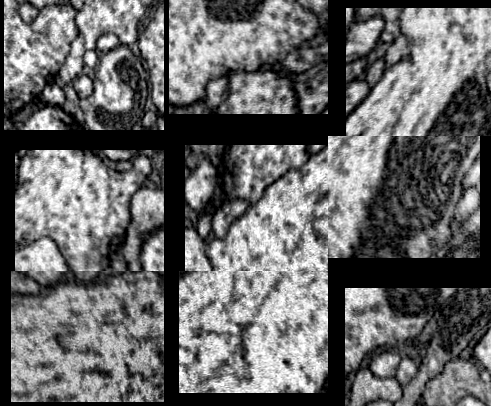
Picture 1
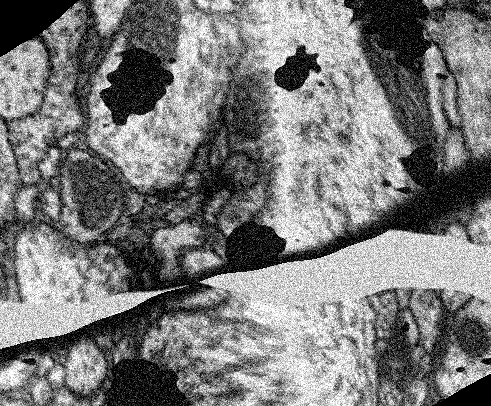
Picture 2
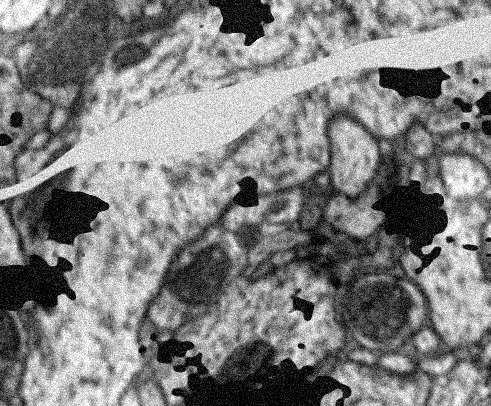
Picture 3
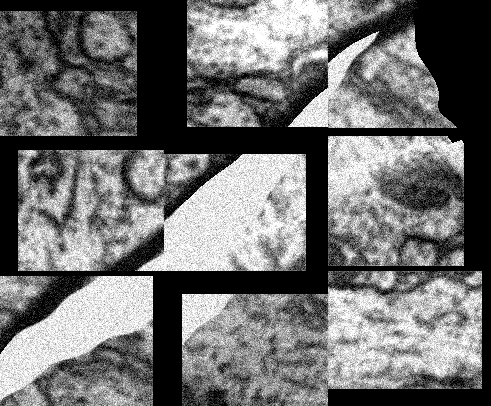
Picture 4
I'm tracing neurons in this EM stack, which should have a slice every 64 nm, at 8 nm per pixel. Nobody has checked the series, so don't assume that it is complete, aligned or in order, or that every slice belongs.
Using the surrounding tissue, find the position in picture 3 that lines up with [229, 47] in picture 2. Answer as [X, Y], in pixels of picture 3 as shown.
[195, 333]

